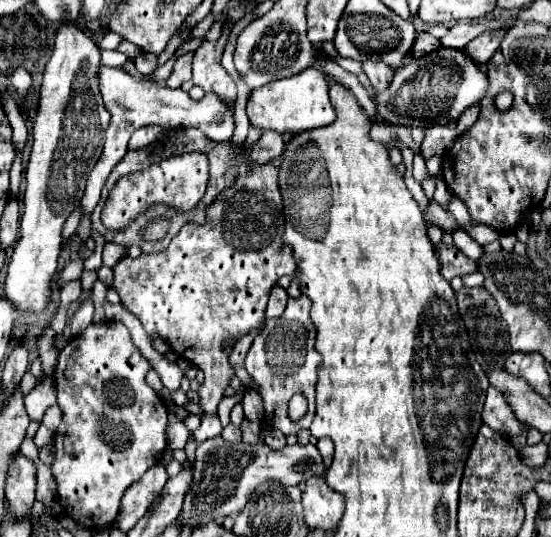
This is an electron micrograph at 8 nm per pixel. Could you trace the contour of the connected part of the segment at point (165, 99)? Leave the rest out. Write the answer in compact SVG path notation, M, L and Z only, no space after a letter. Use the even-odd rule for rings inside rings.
M113 67L99 69L99 87L101 87L103 103L105 103L107 111L111 113L111 127L107 127L107 141L105 141L103 153L101 153L97 165L93 167L93 171L89 173L87 189L81 199L85 215L89 215L95 209L99 195L101 195L101 187L105 185L111 169L127 153L127 141L129 141L131 133L137 131L139 127L151 125L151 123L159 125L163 129L195 127L195 129L203 131L209 139L215 139L217 143L225 143L227 139L231 139L231 135L235 131L233 105L219 99L219 95L215 95L215 93L207 93L201 101L193 101L189 97L189 93L185 93L183 89L169 89L159 83L149 83L149 81L137 79L137 77L131 77L123 69L113 69Z

